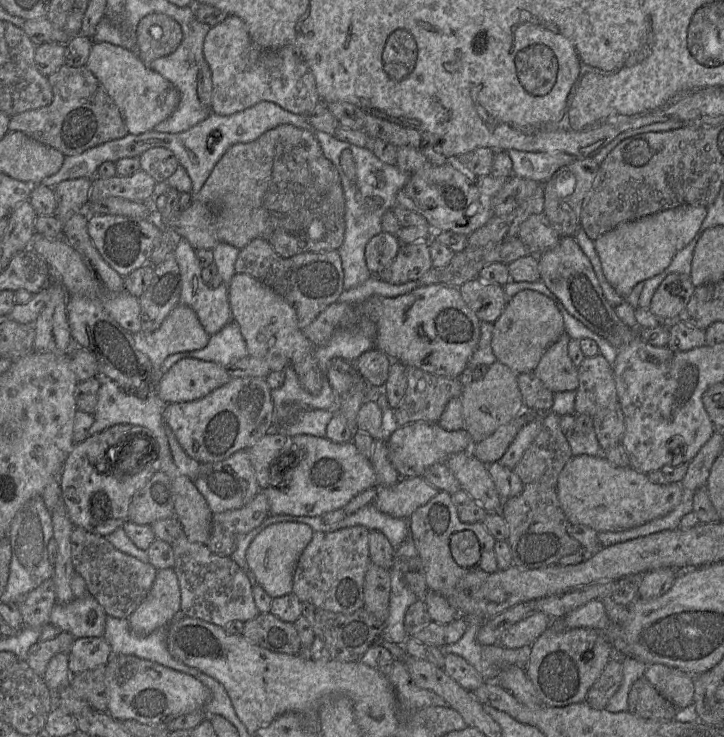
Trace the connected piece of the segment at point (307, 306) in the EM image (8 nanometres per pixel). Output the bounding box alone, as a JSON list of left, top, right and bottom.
[235,238,344,329]

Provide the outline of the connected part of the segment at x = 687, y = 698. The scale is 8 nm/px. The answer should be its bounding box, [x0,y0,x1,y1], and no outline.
[643,664,695,709]

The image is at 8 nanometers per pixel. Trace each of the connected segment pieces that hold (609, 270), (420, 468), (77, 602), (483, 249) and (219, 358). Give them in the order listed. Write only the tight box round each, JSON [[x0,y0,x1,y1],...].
[[594,205,707,299],[388,421,473,478],[48,593,107,639],[417,184,544,287],[160,321,248,375]]

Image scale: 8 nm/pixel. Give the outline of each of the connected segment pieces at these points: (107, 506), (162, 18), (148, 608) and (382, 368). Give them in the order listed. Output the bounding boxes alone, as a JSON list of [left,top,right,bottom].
[[59,424,159,538],[136,14,181,67],[127,568,181,635],[354,348,393,387]]

